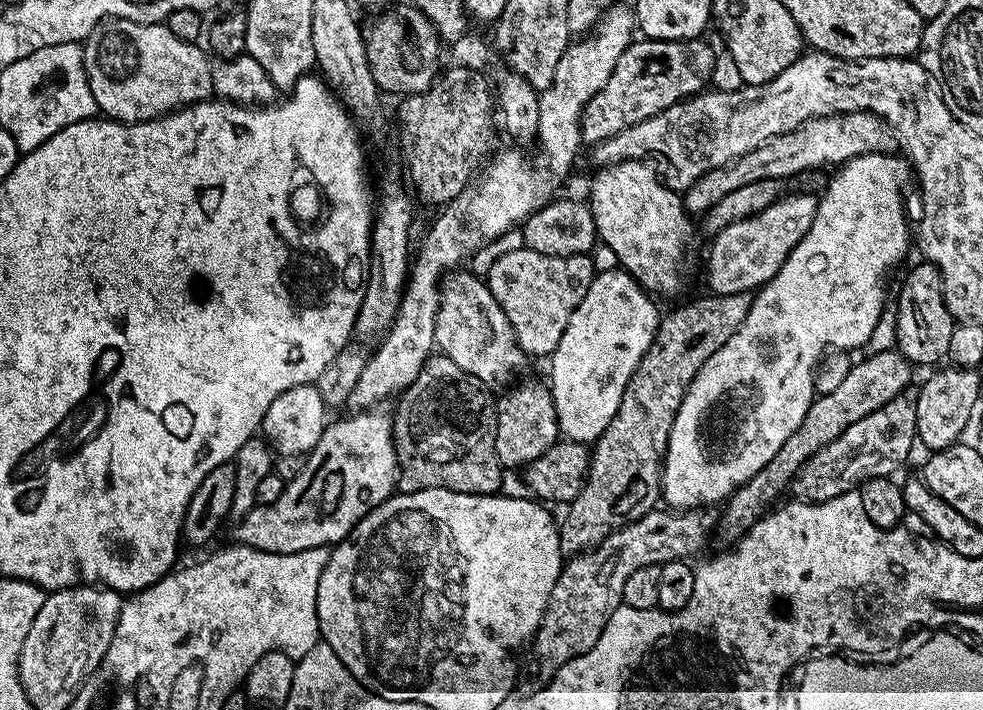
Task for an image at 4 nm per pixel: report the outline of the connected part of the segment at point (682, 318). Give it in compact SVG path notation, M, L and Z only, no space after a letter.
M752 292L707 295L701 300L692 300L689 304L674 309L669 316L665 315L661 319L654 342L645 350L642 362L638 362L638 366L632 371L630 382L622 394L622 402L618 402L618 414L610 418L610 426L606 426L606 430L602 430L600 437L591 445L588 476L584 479L582 490L578 498L567 505L565 512L568 513L565 514L564 521L559 521L561 557L571 558L595 549L612 532L634 523L657 507L662 496L662 457L668 448L670 430L678 414L678 406L682 406L682 398L690 382L694 382L698 370L702 370L706 358L710 358L714 350L722 350L722 346L726 346L730 334L734 334L734 330L738 330L738 326L746 322L746 314L752 305Z

